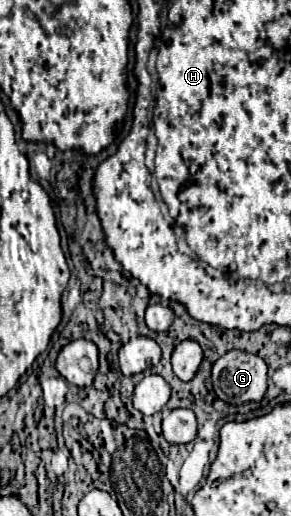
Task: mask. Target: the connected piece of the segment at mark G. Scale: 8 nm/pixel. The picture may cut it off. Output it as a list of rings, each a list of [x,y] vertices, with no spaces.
[[[229,351],[213,363],[213,389],[229,405],[261,401],[267,393],[267,363],[245,351]]]

